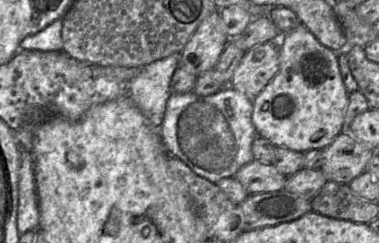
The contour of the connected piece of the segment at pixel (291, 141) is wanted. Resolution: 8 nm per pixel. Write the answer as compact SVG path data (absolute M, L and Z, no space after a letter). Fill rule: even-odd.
M303 24L281 34L279 48L278 72L253 98L252 123L256 133L276 147L301 153L322 150L344 131L349 93L341 77L338 54L322 45Z

